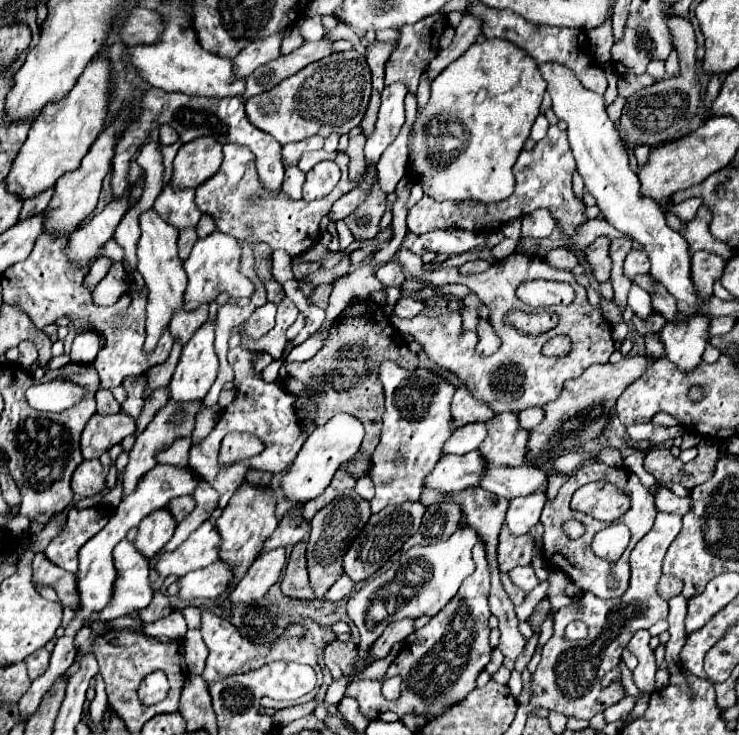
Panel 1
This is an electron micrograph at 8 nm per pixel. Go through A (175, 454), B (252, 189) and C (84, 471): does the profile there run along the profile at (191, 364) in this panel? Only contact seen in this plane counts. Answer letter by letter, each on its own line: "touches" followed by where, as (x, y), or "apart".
A: apart
B: touches (217, 360)
C: apart

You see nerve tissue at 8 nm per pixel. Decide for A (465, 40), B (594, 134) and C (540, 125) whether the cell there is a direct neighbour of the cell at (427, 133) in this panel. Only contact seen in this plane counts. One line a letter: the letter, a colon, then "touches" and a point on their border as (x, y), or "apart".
A: touches (454, 61)
B: touches (541, 76)
C: touches (532, 125)

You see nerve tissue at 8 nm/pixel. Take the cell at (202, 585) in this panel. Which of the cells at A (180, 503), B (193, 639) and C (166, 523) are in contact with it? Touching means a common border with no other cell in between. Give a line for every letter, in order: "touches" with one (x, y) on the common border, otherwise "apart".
A: apart
B: apart
C: apart

